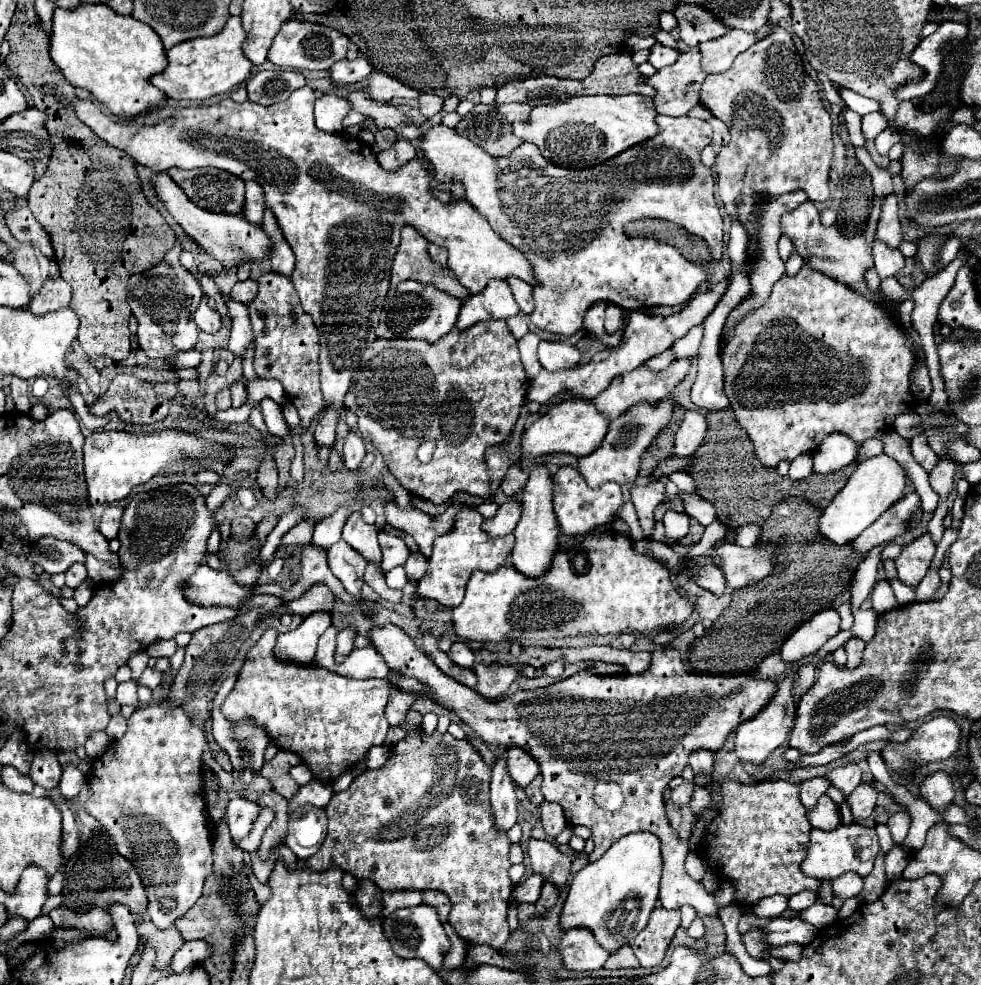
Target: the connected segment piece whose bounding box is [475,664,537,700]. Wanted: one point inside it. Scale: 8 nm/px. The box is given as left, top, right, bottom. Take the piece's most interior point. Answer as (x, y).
(494, 680)

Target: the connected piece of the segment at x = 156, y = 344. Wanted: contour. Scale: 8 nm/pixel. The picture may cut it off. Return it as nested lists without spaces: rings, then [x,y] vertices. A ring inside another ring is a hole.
[[[176,243],[157,268],[129,278],[129,306],[139,322],[139,346],[149,358],[165,360],[169,364],[179,350],[193,350],[199,334],[197,324],[193,322],[193,312],[197,310],[203,292],[199,280],[180,264],[181,251],[180,244]]]

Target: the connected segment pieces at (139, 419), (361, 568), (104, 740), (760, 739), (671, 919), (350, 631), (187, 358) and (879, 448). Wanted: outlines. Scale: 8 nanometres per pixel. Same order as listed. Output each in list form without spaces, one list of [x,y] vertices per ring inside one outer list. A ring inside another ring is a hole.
[[[119,374],[113,378],[109,392],[89,406],[89,412],[95,416],[105,416],[109,410],[115,410],[125,422],[147,426],[147,424],[155,424],[155,422],[163,420],[169,414],[169,404],[175,396],[177,396],[177,386],[173,382],[149,384],[131,374]]]
[[[339,540],[327,550],[327,562],[329,562],[331,572],[345,586],[345,590],[351,596],[359,598],[367,560],[355,548],[349,548],[349,544],[345,544],[345,540]]]
[[[93,732],[87,742],[85,742],[85,750],[89,758],[97,758],[101,752],[105,752],[105,748],[109,746],[109,736],[105,732]]]
[[[783,676],[777,682],[777,692],[775,692],[773,700],[769,700],[769,704],[765,704],[765,708],[761,708],[761,712],[757,716],[753,716],[753,720],[747,720],[747,722],[737,726],[737,730],[735,730],[735,754],[739,756],[739,760],[759,766],[765,762],[765,758],[773,750],[777,750],[779,746],[783,746],[787,742],[787,736],[793,728],[795,710],[797,710],[797,700],[793,696],[795,680],[797,680],[797,676]]]
[[[655,908],[647,928],[633,940],[633,952],[643,968],[655,968],[661,964],[665,950],[681,926],[681,916],[676,910]]]
[[[343,628],[337,634],[337,652],[335,652],[335,662],[343,662],[351,652],[353,652],[353,640],[357,636],[355,628]]]
[[[193,350],[193,352],[183,352],[181,356],[179,356],[179,366],[183,366],[183,368],[195,368],[195,366],[199,366],[201,364],[201,352],[197,352],[197,350]]]
[[[867,440],[859,452],[859,458],[869,458],[877,454],[883,454],[883,444],[879,440]]]

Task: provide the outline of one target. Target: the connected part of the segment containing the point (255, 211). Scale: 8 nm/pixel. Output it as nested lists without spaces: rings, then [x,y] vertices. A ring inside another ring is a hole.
[[[249,180],[245,182],[247,190],[245,190],[245,208],[243,208],[243,216],[251,222],[251,224],[261,224],[263,220],[263,210],[265,210],[265,192],[263,188]]]

